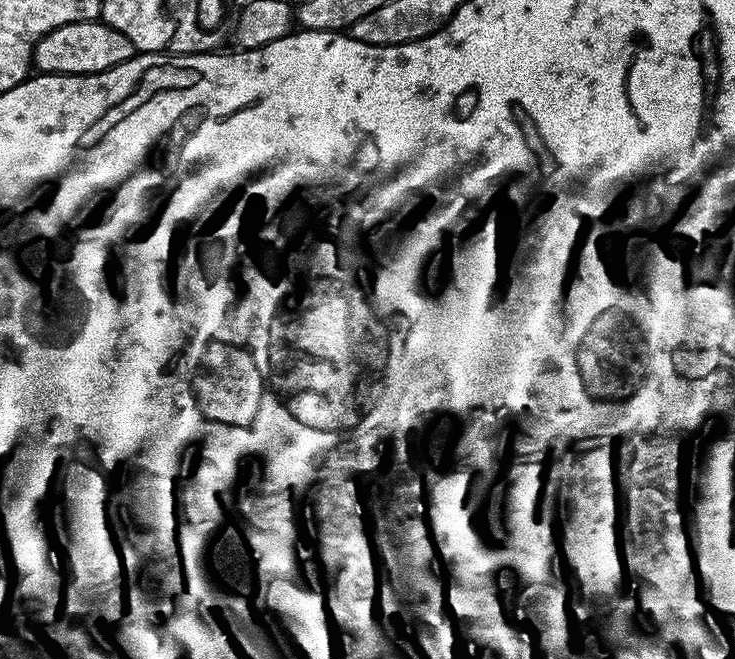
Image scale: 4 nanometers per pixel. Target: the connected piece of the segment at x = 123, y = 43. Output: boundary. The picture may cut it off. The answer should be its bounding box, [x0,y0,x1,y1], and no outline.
[32,20,137,76]

